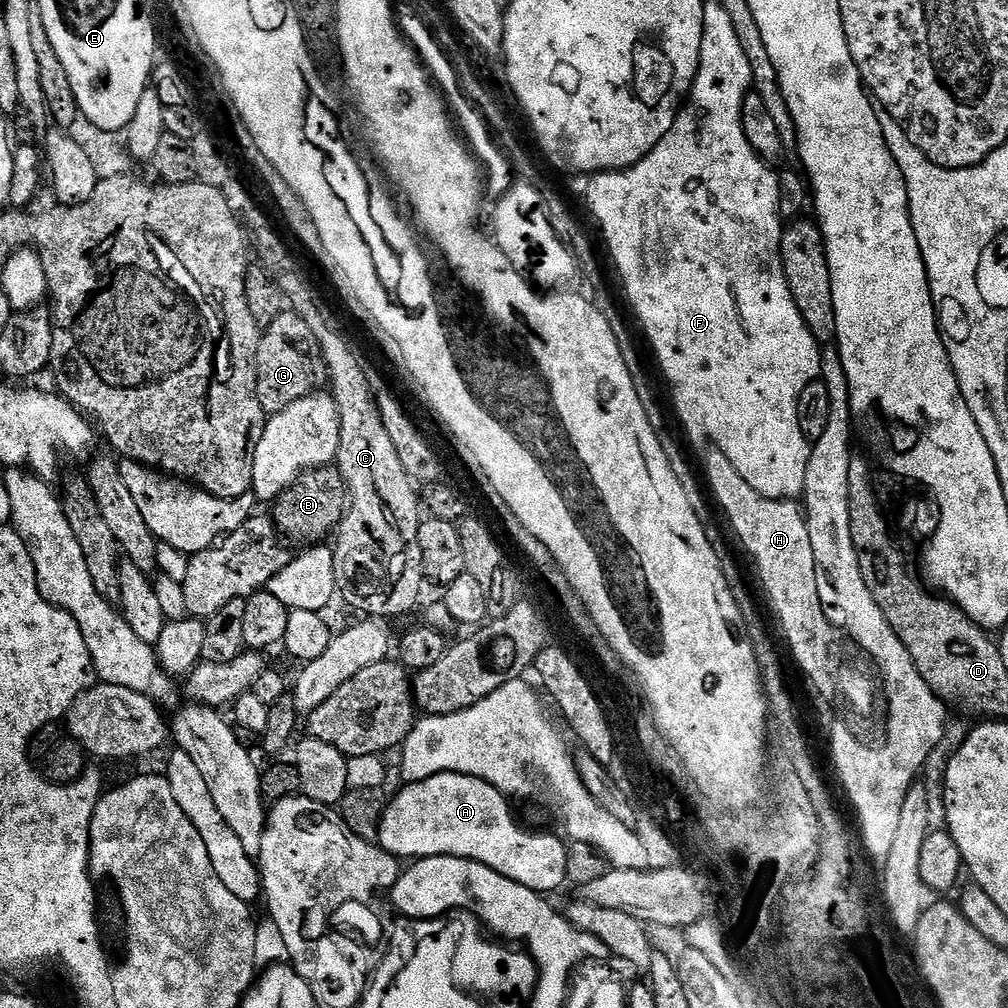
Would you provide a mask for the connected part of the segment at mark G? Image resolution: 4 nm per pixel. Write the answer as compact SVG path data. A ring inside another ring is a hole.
M286 310L274 322L270 322L264 329L256 355L256 393L258 402L262 402L262 410L265 414L281 412L286 406L298 402L302 398L313 395L317 390L325 387L323 377L316 378L316 364L318 368L318 352L315 347L303 348L294 341L284 341L284 332L292 340L308 340L310 333L306 322L301 316L291 310Z

